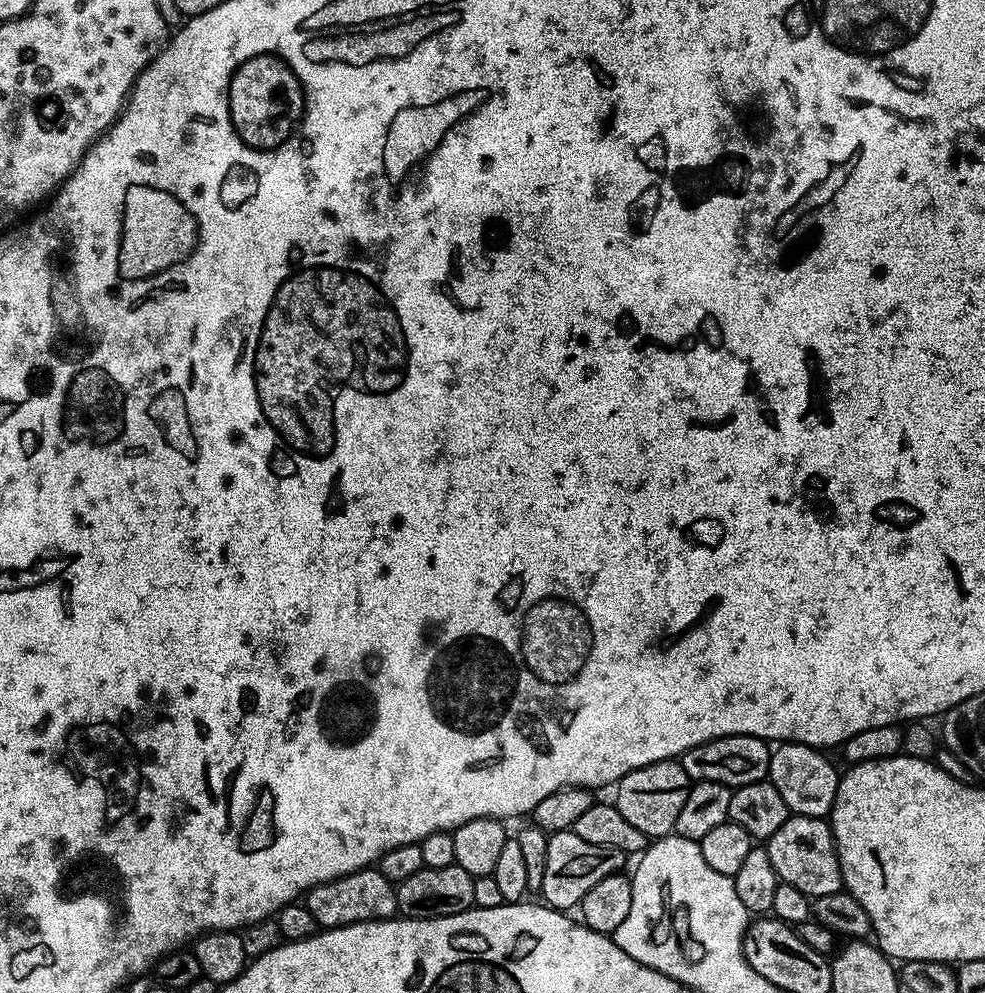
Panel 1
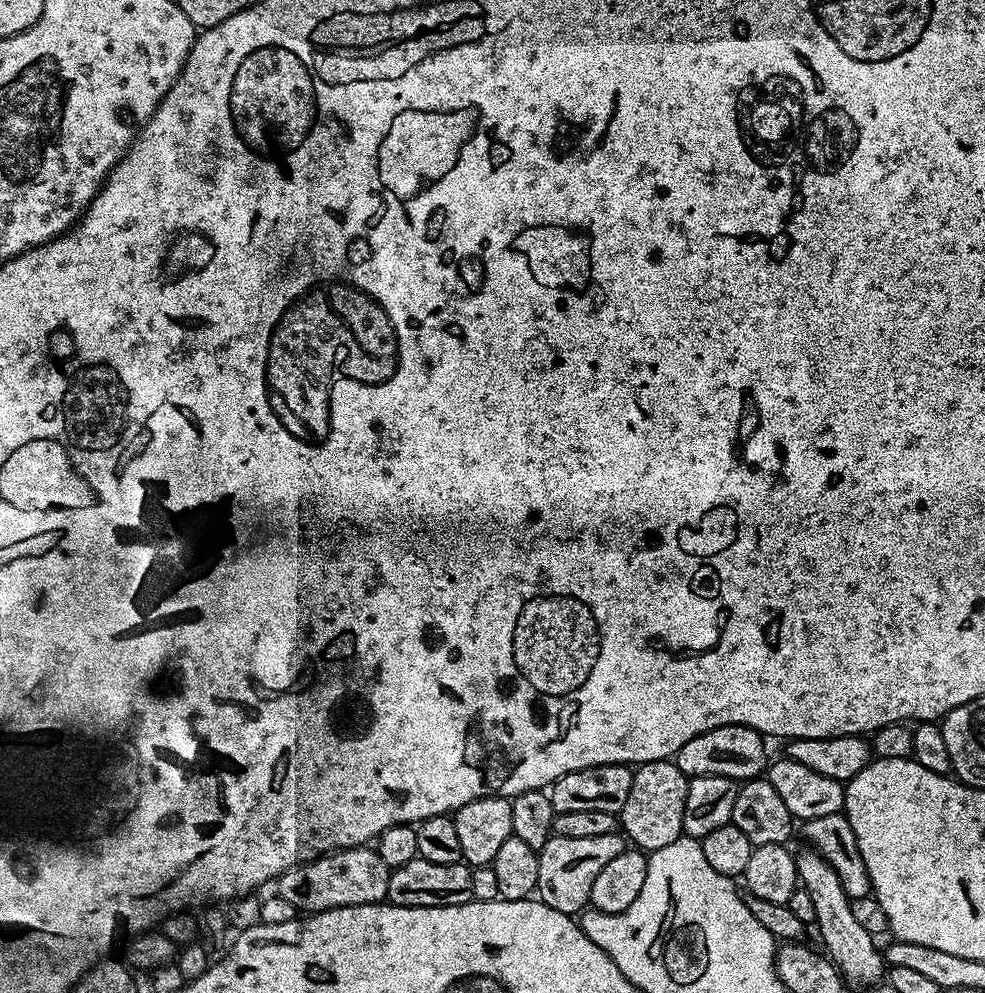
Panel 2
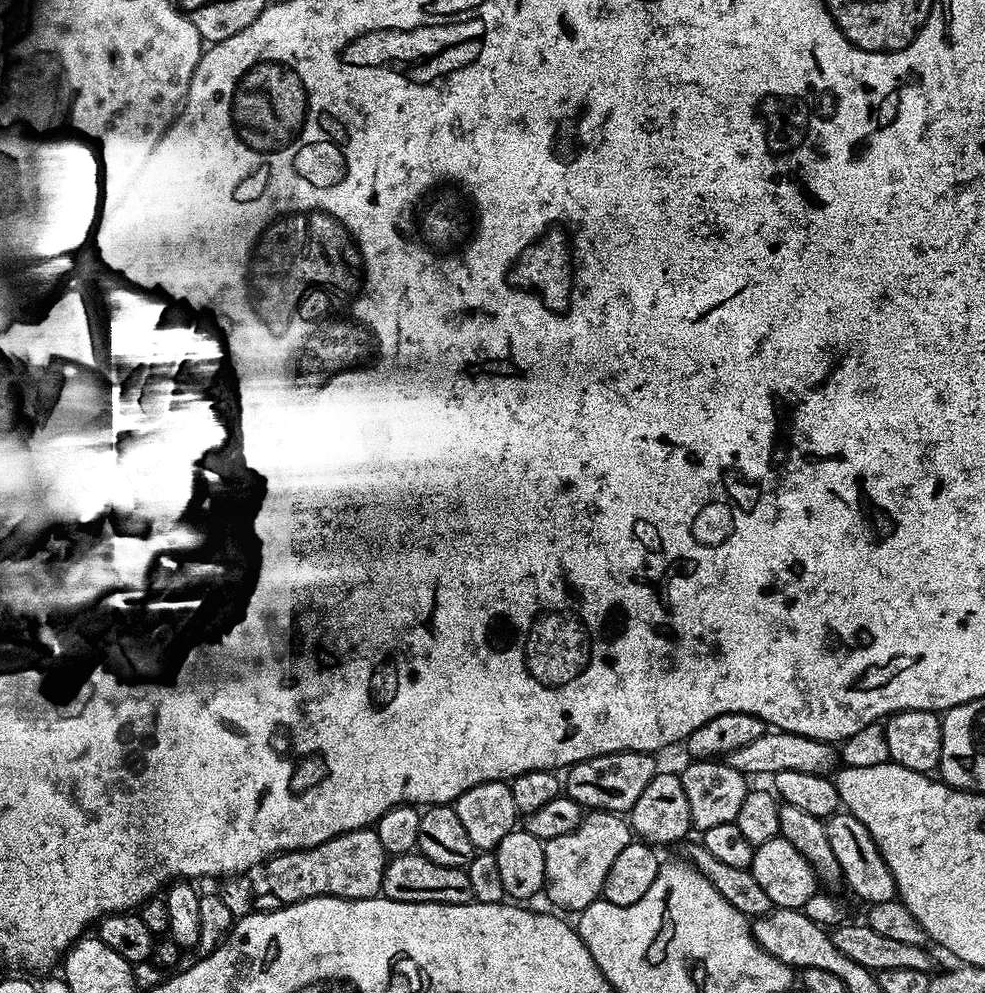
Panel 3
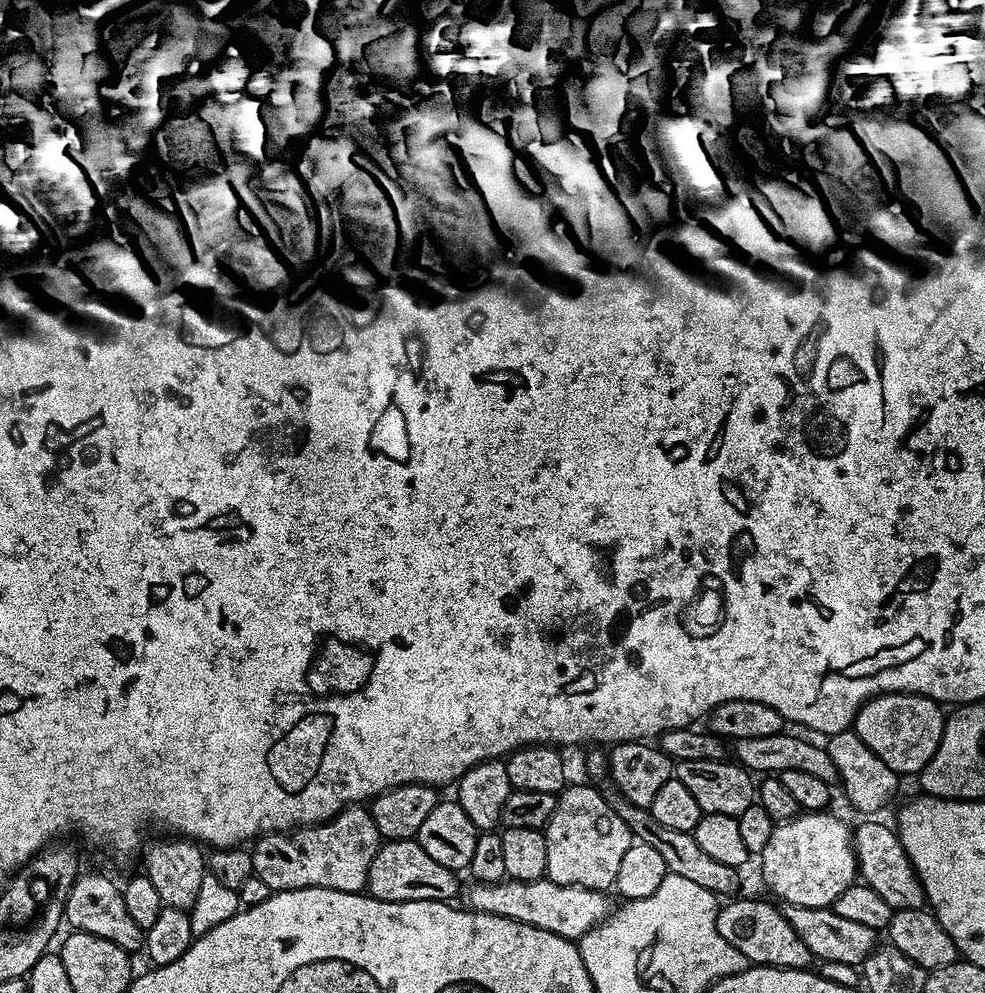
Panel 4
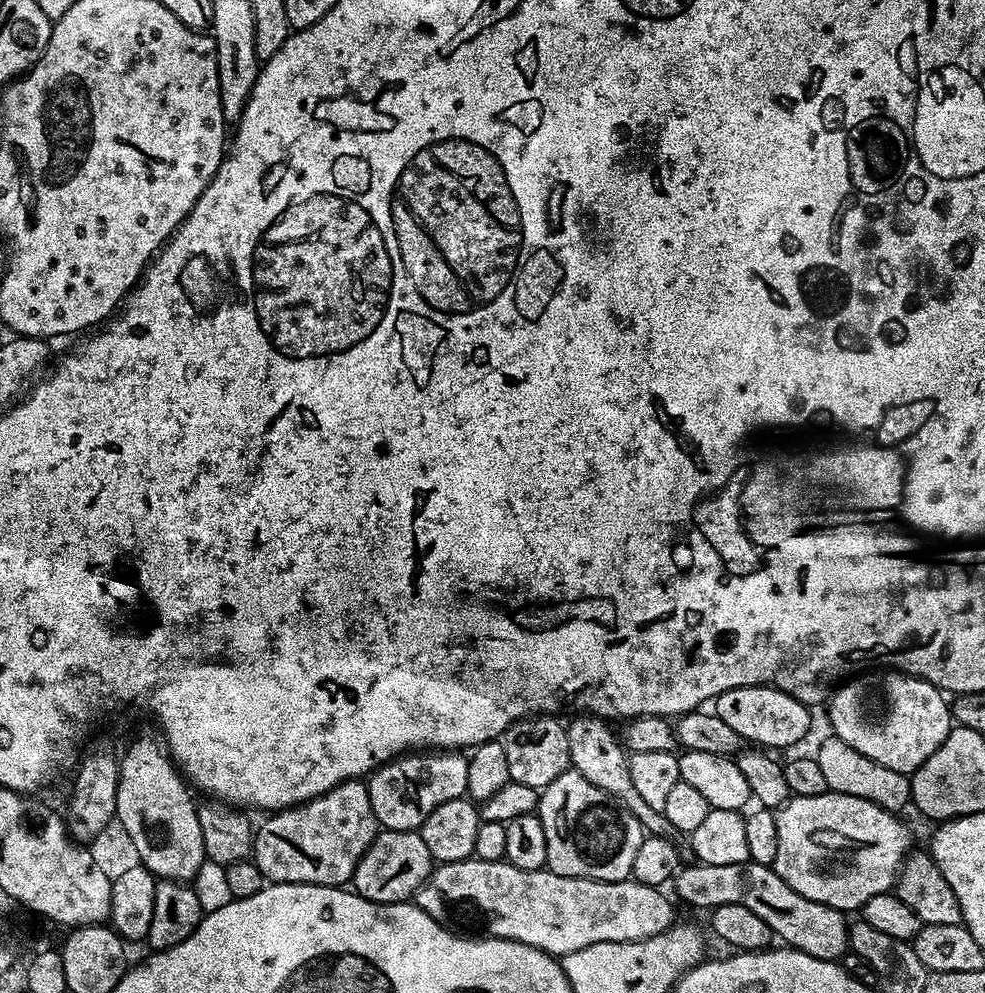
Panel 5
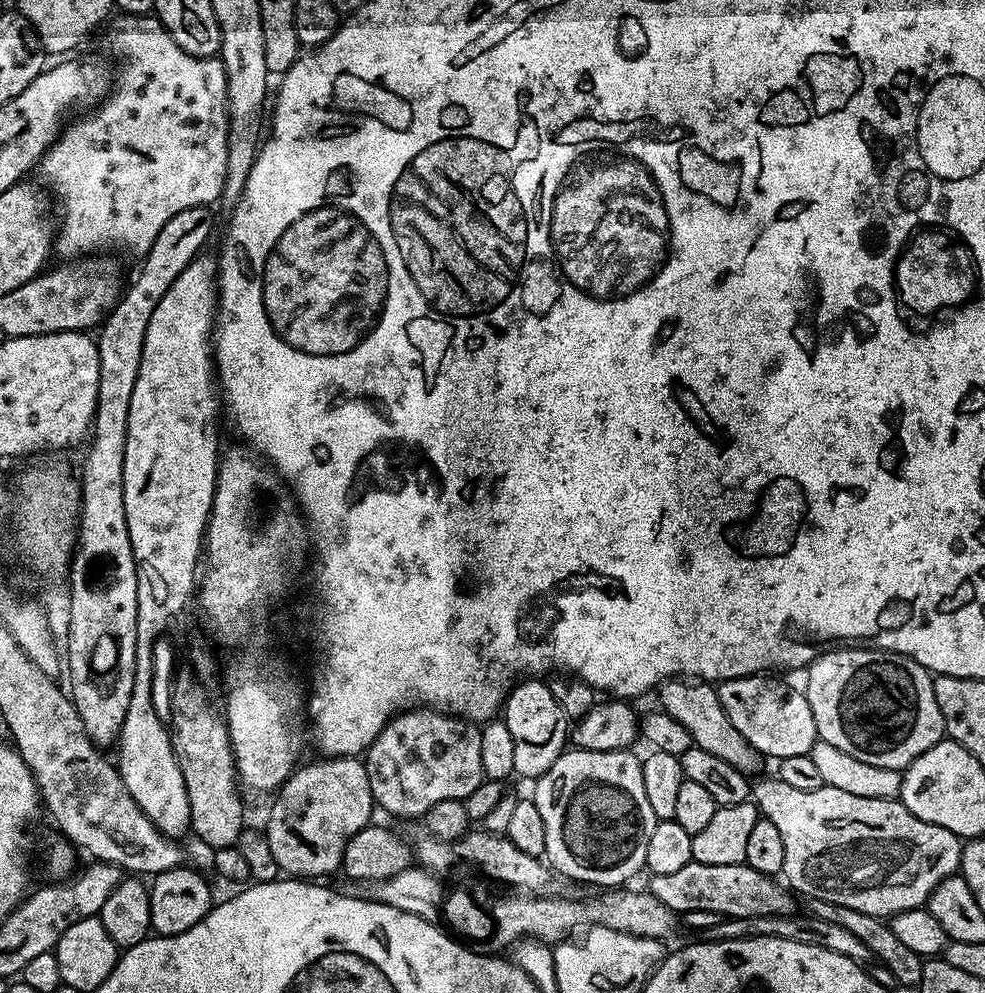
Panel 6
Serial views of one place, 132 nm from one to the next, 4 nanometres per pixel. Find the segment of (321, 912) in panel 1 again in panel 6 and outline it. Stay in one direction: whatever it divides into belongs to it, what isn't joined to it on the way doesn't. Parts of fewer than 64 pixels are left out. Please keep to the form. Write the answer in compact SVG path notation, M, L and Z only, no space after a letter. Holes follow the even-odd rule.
M320 759L324 760L301 763L293 771L275 793L276 801L268 812L268 852L284 871L281 873L292 878L324 878L320 876L339 873L350 838L373 819L374 801L363 759Z

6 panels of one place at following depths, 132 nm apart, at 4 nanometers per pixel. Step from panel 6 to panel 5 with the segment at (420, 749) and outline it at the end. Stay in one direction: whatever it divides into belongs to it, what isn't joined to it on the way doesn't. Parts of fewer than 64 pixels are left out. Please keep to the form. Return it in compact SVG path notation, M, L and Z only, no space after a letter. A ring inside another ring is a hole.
M416 750L380 765L366 780L377 825L384 830L419 830L442 802L459 800L467 793L467 769L468 756L456 750Z

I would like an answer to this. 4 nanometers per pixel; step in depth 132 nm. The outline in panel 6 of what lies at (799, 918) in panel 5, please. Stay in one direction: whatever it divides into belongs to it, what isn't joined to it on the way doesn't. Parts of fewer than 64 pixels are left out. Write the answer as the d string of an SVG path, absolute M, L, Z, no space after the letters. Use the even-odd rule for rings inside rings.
M693 862L682 866L682 870L677 870L675 874L658 874L652 876L649 881L649 884L646 884L647 891L652 892L654 898L658 898L658 902L662 902L671 912L677 914L714 912L720 918L735 918L738 916L791 916L794 912L793 893L783 883L754 870L746 863L734 866L706 866Z

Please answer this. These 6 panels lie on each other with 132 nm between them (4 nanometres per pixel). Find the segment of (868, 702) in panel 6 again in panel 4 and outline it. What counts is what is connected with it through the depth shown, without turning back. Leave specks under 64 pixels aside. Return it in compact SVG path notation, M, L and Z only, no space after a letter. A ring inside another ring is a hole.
M887 692L884 696L873 696L860 707L854 730L858 738L862 738L862 742L866 742L866 746L870 746L870 750L874 750L874 754L878 754L878 758L882 758L886 766L890 766L890 770L894 770L897 774L904 772L919 774L928 765L930 758L934 758L942 742L945 719L945 709L928 696L915 696L913 692Z

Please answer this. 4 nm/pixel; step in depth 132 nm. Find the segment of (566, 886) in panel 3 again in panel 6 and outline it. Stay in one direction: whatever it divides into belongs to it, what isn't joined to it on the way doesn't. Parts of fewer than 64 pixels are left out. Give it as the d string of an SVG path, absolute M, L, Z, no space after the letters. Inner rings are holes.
M573 747L564 751L556 759L554 766L546 770L546 774L535 777L536 789L530 792L530 798L538 806L538 814L542 814L542 826L546 826L544 856L561 877L569 876L584 884L601 884L601 889L611 890L627 885L631 881L628 879L644 868L646 846L658 821L654 809L646 799L641 757L636 757L634 753L632 750L595 752Z

